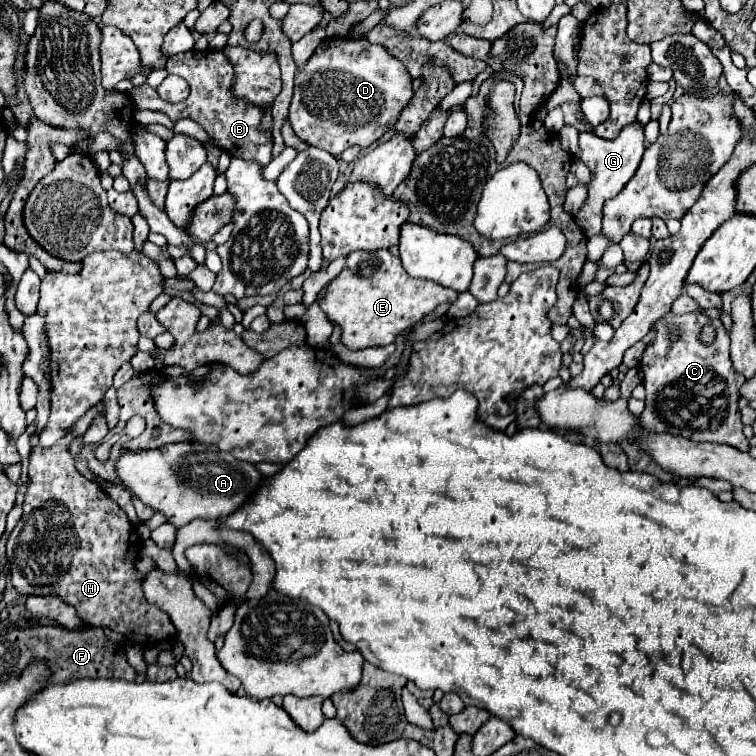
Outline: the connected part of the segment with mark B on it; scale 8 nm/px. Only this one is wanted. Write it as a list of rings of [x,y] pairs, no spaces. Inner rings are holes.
[[[192,49],[188,53],[172,55],[166,63],[166,71],[176,73],[182,79],[186,79],[186,83],[190,85],[190,95],[180,103],[168,103],[168,101],[160,99],[156,89],[152,89],[150,85],[142,85],[142,87],[136,87],[128,93],[134,107],[160,111],[160,113],[168,115],[172,121],[188,117],[188,119],[196,121],[208,133],[210,145],[230,153],[232,157],[240,157],[246,161],[258,161],[262,167],[270,163],[270,159],[272,159],[270,157],[272,133],[260,129],[260,123],[262,123],[262,117],[266,111],[232,93],[234,69],[222,51],[212,51],[212,49],[196,51],[196,49]]]

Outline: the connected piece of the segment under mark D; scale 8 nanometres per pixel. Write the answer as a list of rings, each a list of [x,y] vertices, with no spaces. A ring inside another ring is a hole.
[[[326,37],[294,75],[290,123],[302,141],[338,157],[352,145],[374,145],[390,123],[396,123],[412,95],[410,73],[386,47],[366,39]]]

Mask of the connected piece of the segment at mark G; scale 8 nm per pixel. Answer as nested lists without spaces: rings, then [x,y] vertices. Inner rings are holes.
[[[638,123],[624,127],[618,139],[612,141],[598,139],[594,133],[586,131],[580,133],[580,149],[576,153],[576,159],[582,161],[592,171],[592,179],[588,183],[588,197],[580,207],[580,211],[574,215],[574,221],[584,231],[586,237],[602,233],[602,205],[606,199],[616,197],[626,187],[626,183],[632,179],[632,175],[640,165],[642,153],[644,153],[644,129]]]

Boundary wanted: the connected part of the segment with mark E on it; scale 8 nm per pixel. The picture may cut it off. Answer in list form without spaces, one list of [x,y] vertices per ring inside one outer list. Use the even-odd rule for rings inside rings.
[[[378,249],[372,253],[350,253],[346,267],[334,281],[330,281],[318,305],[326,313],[326,317],[340,327],[340,341],[348,349],[358,351],[394,343],[400,331],[418,323],[440,303],[454,299],[458,299],[458,293],[454,289],[410,277],[398,257],[392,257],[386,249]]]

